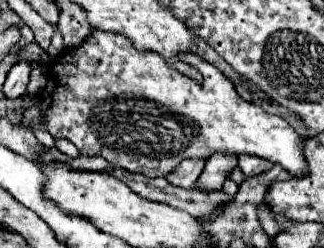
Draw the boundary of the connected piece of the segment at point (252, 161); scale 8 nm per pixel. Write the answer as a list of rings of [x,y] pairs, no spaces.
[[[241,154],[241,156],[239,156],[239,168],[241,168],[243,174],[249,178],[249,176],[259,176],[259,174],[271,170],[271,168],[273,168],[273,162],[267,162],[267,160],[257,158],[257,156]]]

